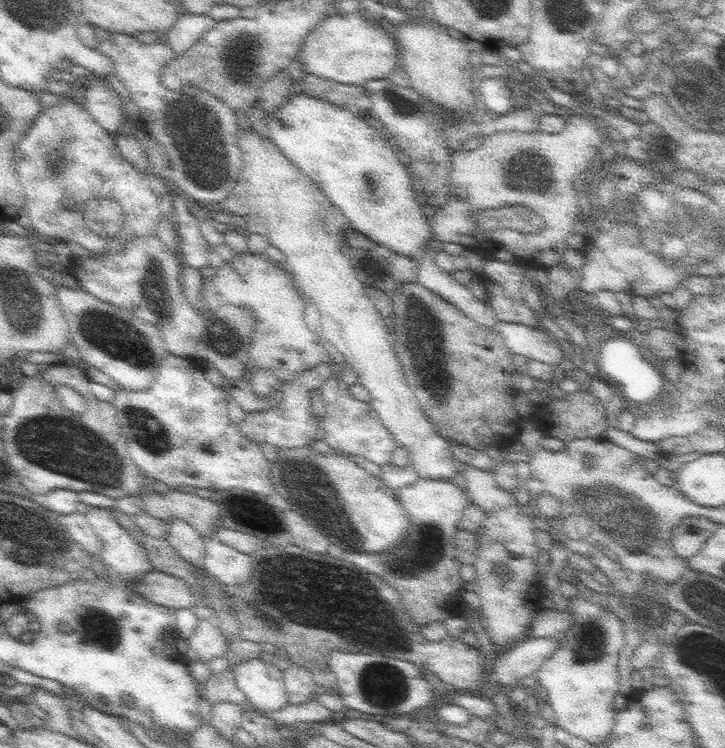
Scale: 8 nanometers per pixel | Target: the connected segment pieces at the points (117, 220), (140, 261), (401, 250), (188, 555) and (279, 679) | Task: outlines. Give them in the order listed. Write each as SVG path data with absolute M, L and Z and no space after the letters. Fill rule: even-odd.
M91 198L85 202L83 224L91 234L101 238L113 238L123 228L123 210L113 198Z
M143 236L129 240L123 252L73 256L69 272L79 282L79 286L91 296L107 302L109 306L123 308L141 320L151 322L163 334L167 352L173 356L193 360L199 358L197 346L205 328L205 318L197 312L181 290L181 266L183 260L175 256L157 236Z
M289 94L287 104L283 104L279 110L267 112L267 128L269 128L269 140L277 146L277 150L297 166L299 172L303 172L319 190L329 198L331 206L335 206L343 218L351 224L353 232L365 234L369 240L373 240L377 246L389 248L389 252L421 258L425 250L425 244L433 240L433 234L429 230L427 218L421 212L421 204L417 198L417 182L413 180L413 174L407 166L399 162L397 148L385 140L385 136L369 126L365 118L359 118L351 114L345 108L333 106L321 98L311 98L307 94Z
M175 518L169 524L169 538L167 540L185 562L189 562L191 566L193 564L201 566L203 556L205 556L205 542L203 542L203 536L193 526L183 522L181 518Z
M267 656L251 658L233 668L233 680L251 708L265 714L283 710L287 702L283 672Z

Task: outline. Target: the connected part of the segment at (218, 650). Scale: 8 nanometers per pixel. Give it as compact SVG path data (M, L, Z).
M199 620L195 632L187 640L187 646L197 656L199 662L207 664L215 658L225 658L229 650L229 640L209 620Z

